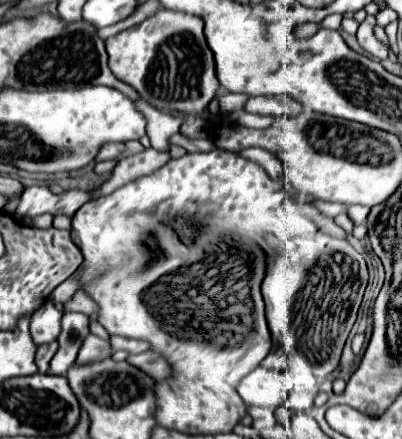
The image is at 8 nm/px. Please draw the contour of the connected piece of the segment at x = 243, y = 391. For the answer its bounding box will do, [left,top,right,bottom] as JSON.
[238,367,290,409]

